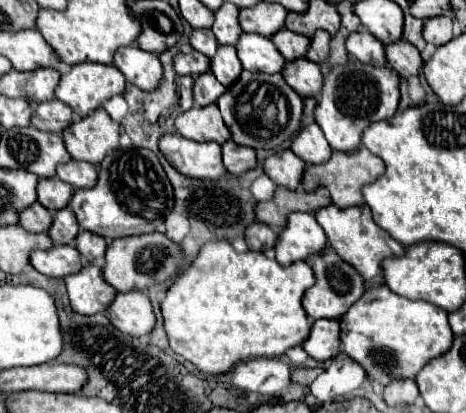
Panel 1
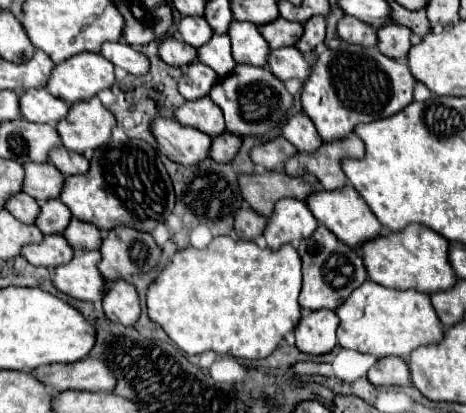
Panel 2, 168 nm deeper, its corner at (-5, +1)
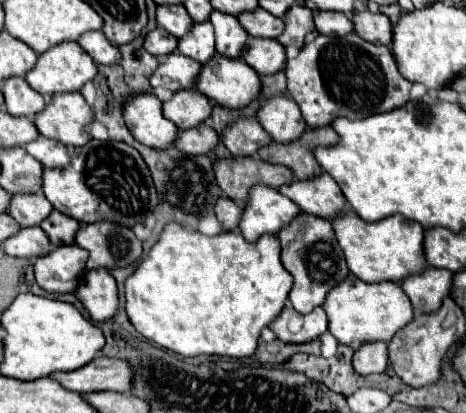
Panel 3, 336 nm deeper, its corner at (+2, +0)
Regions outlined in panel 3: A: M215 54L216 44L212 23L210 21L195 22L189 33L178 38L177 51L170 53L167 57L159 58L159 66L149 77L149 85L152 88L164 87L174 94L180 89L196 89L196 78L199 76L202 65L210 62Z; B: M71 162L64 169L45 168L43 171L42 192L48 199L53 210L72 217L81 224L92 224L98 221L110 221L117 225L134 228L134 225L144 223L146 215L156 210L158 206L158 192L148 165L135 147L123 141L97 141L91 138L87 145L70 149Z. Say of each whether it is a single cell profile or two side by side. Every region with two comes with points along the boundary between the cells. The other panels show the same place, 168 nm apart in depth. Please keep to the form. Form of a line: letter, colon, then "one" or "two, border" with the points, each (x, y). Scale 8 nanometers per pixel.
A: two, border (177, 51), (195, 59), (201, 65)
B: one

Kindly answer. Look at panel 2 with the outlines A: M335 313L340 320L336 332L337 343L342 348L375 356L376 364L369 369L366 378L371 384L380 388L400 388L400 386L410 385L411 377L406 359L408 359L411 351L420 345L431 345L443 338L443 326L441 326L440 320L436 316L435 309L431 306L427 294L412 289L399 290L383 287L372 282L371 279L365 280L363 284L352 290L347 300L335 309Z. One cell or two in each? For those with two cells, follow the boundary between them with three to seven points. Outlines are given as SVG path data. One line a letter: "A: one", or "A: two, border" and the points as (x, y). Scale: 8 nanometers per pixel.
A: two, border (376, 359), (385, 355), (396, 355), (405, 359)

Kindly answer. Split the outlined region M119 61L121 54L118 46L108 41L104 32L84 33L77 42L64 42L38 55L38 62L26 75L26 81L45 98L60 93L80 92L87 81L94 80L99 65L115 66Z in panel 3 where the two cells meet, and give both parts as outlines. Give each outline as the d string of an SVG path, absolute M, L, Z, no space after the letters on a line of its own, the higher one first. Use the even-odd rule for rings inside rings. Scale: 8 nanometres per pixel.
M104 32L84 33L77 43L94 59L96 64L101 66L115 66L117 62L121 61L118 46L108 41L108 38L104 36Z
M64 42L64 44L48 49L48 52L38 55L38 62L26 75L26 81L34 91L41 93L45 98L60 93L80 92L87 81L94 80L98 66L99 64L96 64L79 43Z

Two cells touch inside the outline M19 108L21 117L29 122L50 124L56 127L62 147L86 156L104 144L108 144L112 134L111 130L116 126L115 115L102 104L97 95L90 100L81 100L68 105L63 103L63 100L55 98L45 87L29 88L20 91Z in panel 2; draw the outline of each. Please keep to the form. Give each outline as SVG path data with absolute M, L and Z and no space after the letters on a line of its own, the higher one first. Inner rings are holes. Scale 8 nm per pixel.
M45 87L20 91L19 108L21 117L29 122L50 124L54 127L69 112L69 105L55 98Z
M95 95L90 100L81 100L69 105L67 116L56 124L56 132L59 133L62 147L89 156L94 150L110 142L111 130L116 126L115 124L115 115Z

